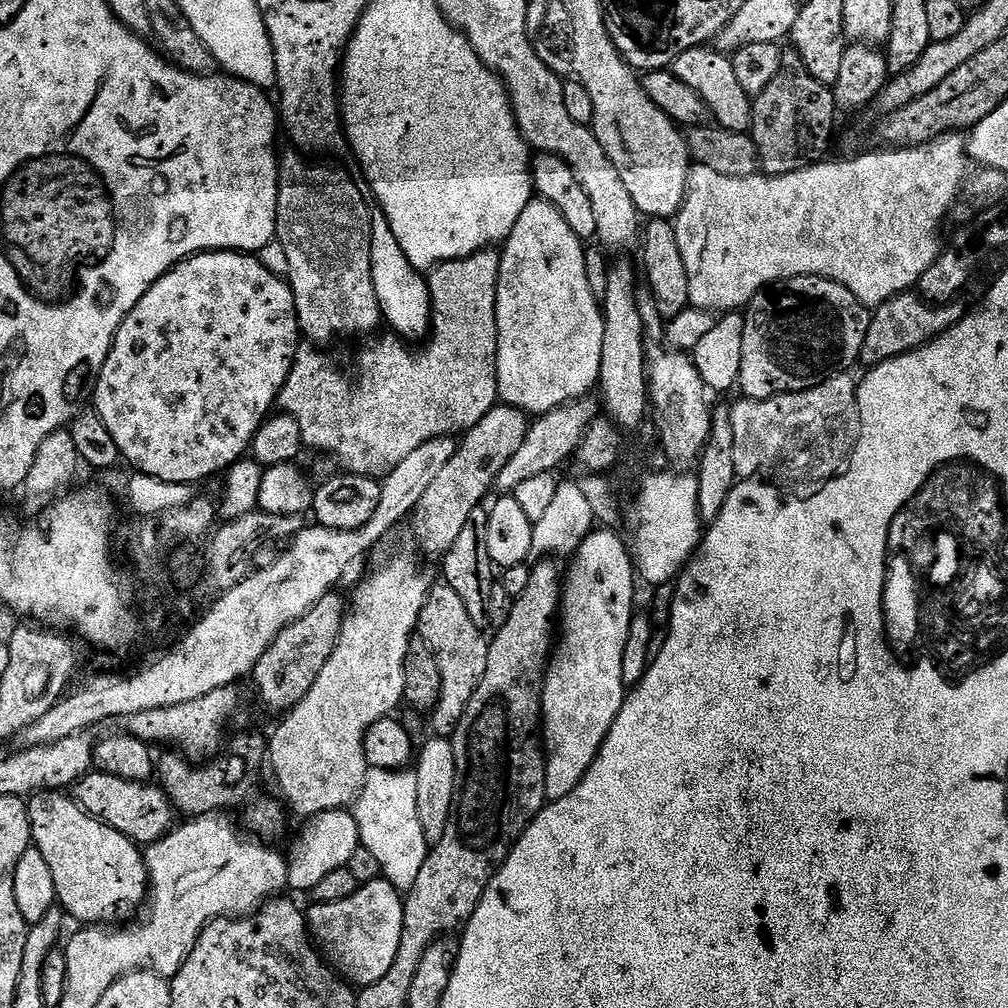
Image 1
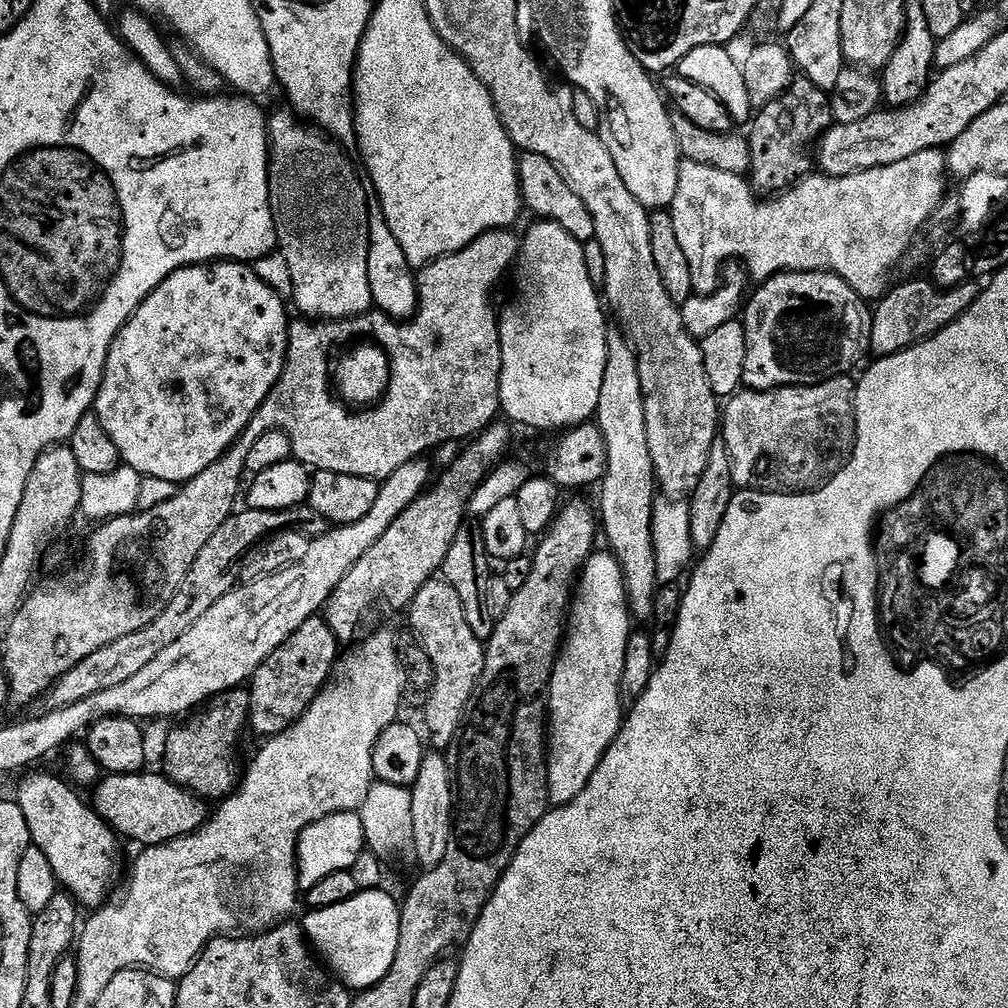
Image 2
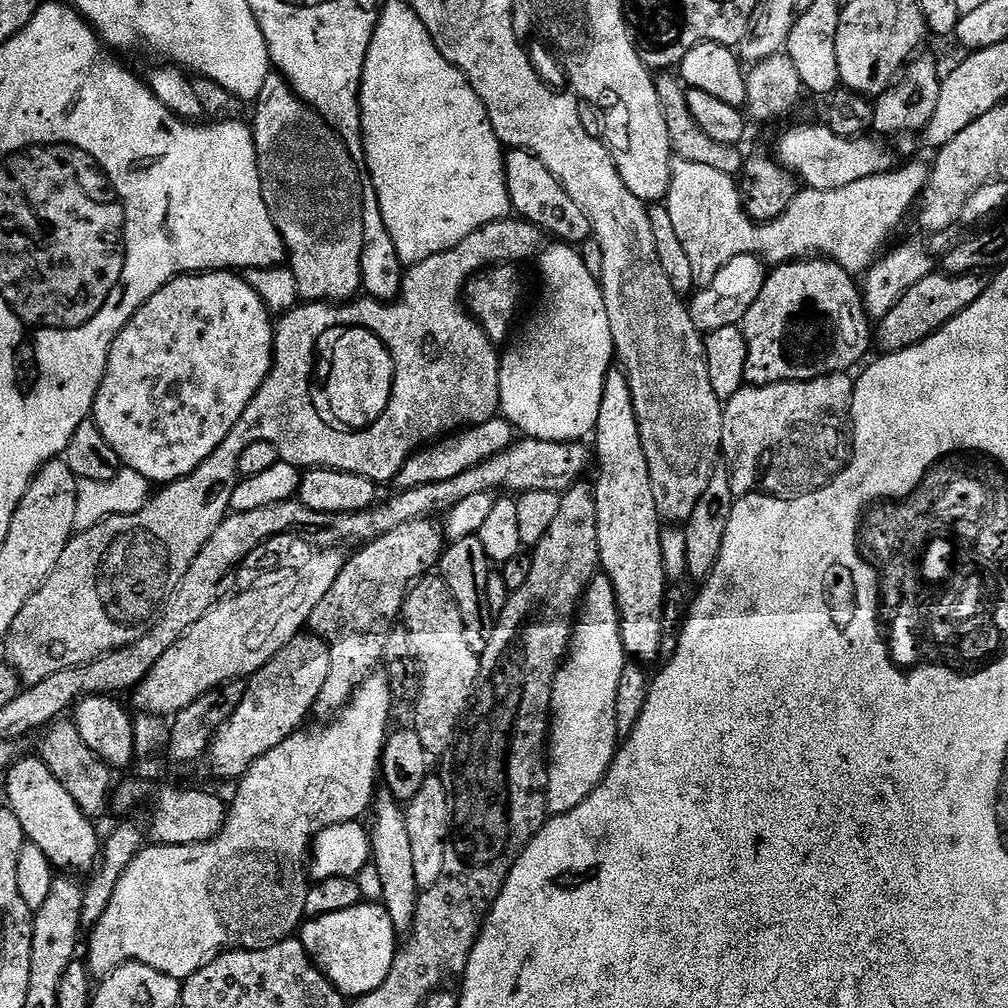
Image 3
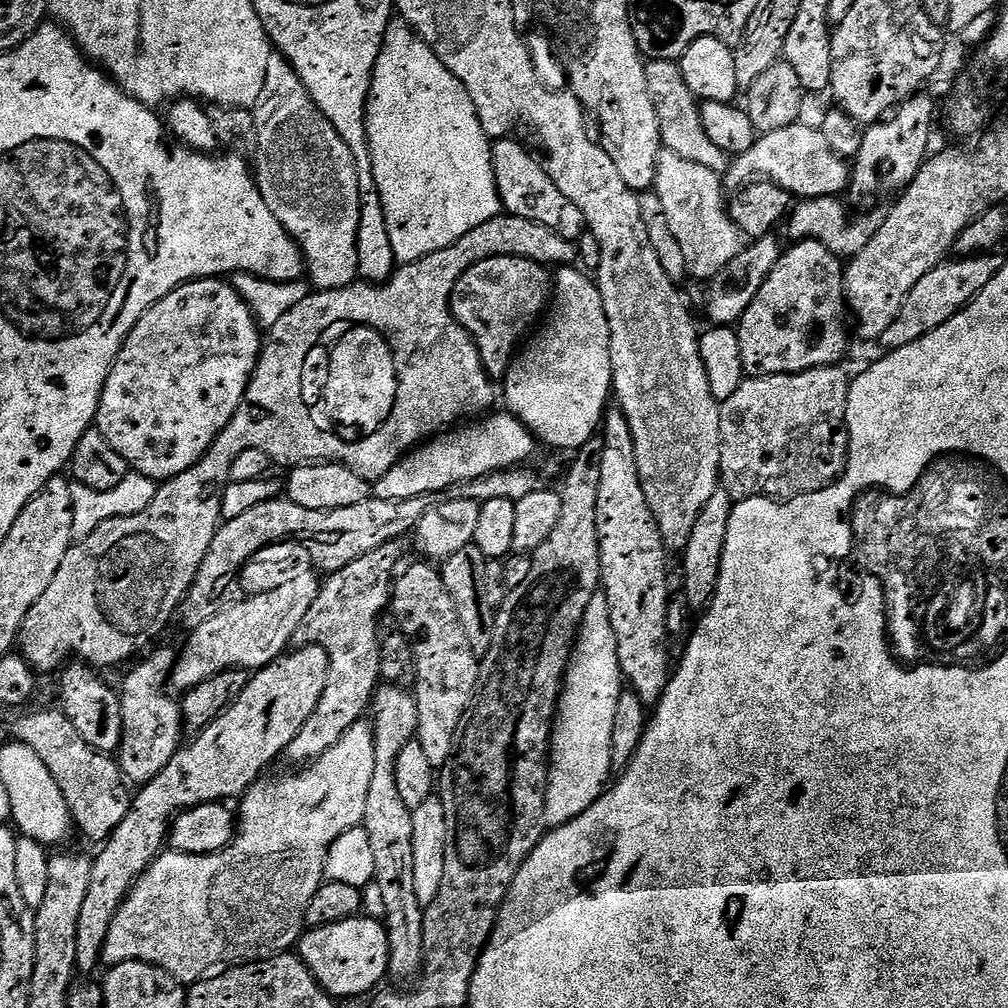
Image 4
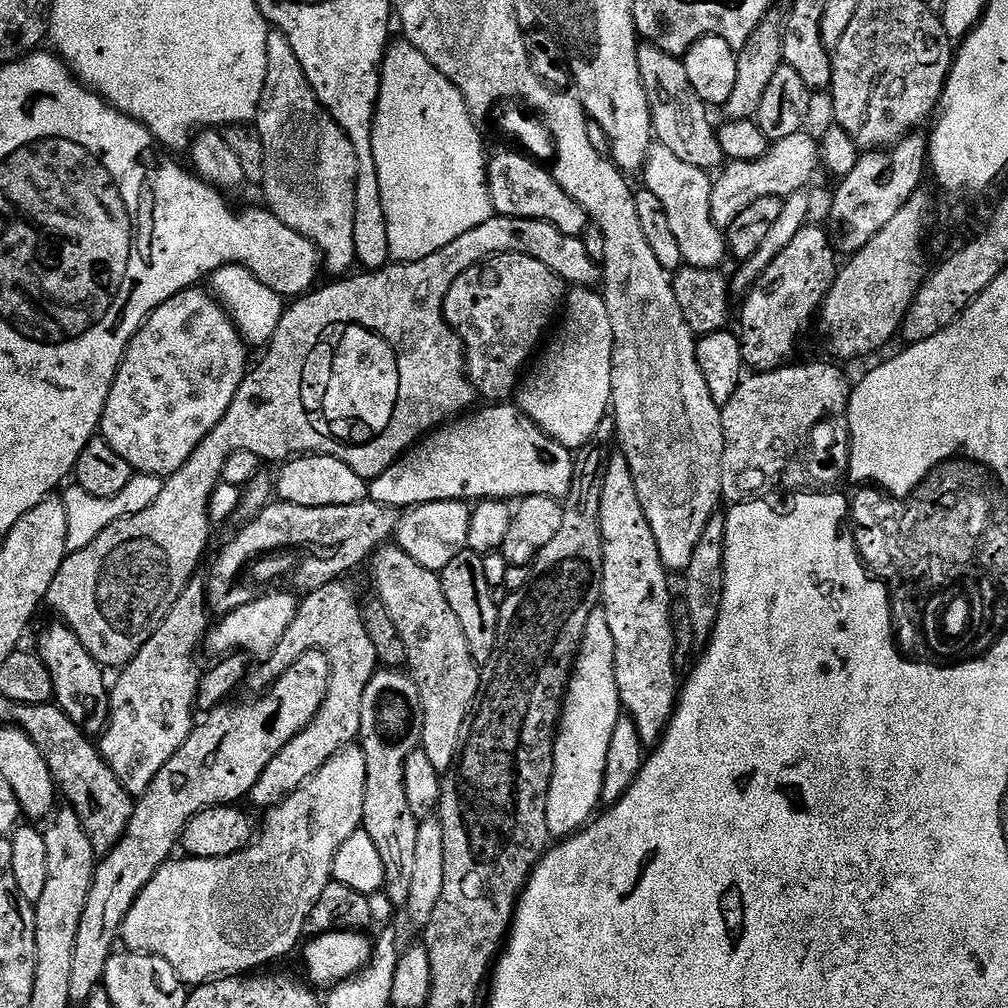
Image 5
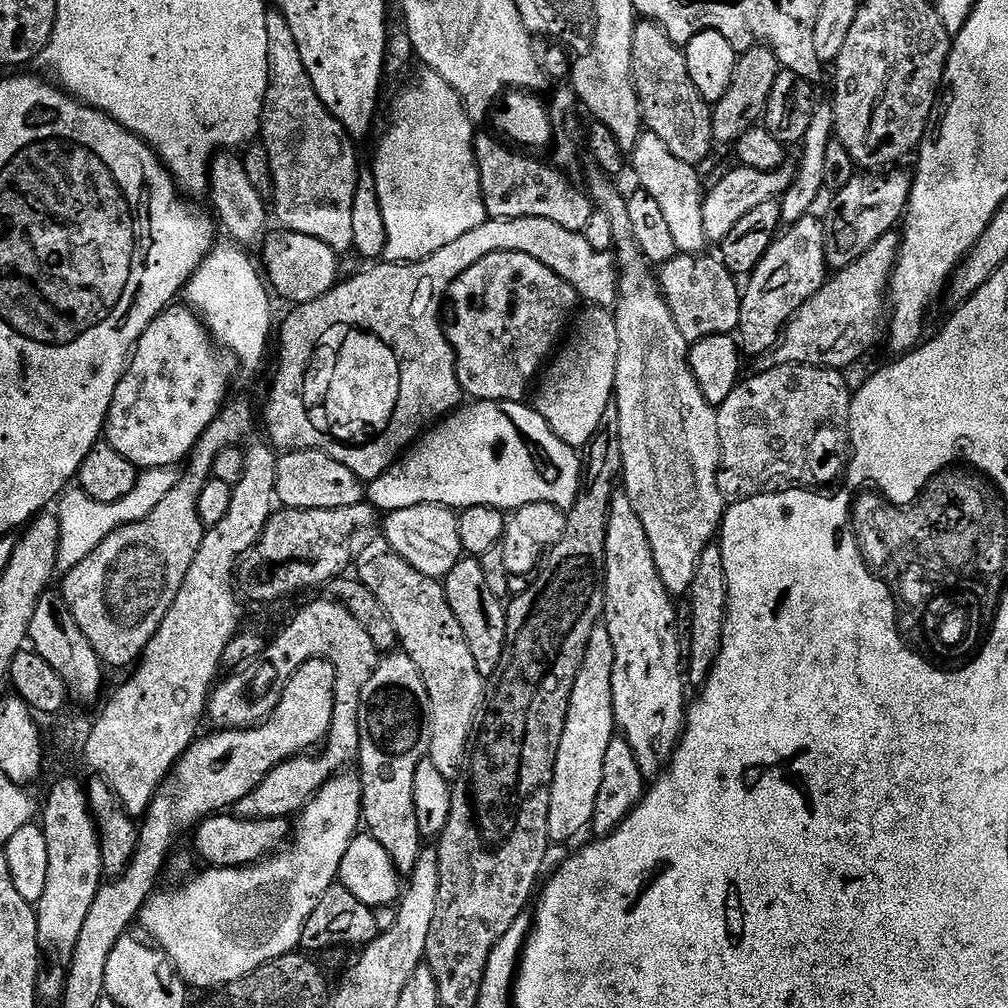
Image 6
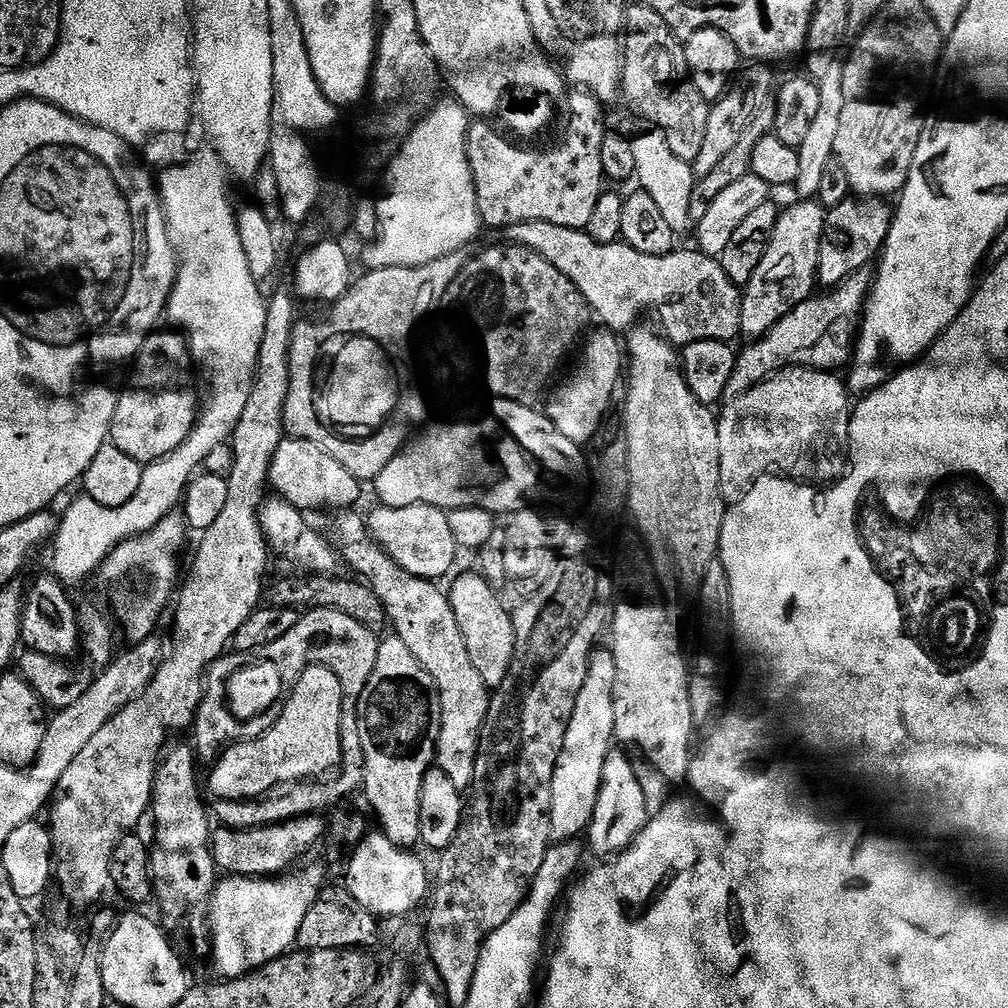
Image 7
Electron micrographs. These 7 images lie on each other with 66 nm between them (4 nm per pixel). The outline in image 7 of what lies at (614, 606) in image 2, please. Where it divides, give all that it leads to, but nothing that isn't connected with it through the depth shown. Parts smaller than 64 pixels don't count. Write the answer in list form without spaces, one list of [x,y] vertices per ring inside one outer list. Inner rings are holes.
[[[607,647],[593,651],[586,680],[578,690],[578,702],[574,702],[574,718],[566,730],[566,742],[558,758],[552,783],[552,840],[577,839],[587,829],[598,802],[598,790],[602,782],[602,762],[614,747],[614,673],[616,659]]]

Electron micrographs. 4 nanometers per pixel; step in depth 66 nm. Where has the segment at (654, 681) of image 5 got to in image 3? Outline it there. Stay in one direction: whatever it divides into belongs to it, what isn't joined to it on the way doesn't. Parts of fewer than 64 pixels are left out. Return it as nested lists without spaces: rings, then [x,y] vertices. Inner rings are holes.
[[[613,366],[608,369],[606,386],[602,390],[602,406],[598,406],[595,440],[594,460],[600,463],[600,473],[594,479],[600,568],[614,586],[624,651],[633,661],[645,662],[654,659],[664,644],[664,587],[669,586],[670,579],[663,566],[660,511],[658,502],[654,502],[654,486],[646,466],[646,450],[642,450],[638,414],[634,414],[634,398],[630,394],[630,382],[623,367]]]

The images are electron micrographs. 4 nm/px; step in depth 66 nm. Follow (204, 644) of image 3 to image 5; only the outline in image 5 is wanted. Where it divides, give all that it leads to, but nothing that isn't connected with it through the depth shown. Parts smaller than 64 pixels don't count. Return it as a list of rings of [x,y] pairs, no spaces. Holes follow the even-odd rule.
[[[272,592],[269,596],[257,595],[248,605],[223,613],[217,619],[220,621],[211,625],[206,637],[206,648],[216,652],[215,654],[247,652],[252,658],[267,658],[272,655],[278,642],[282,642],[282,634],[290,630],[290,622],[294,622],[297,607],[297,597],[292,597],[288,592]]]

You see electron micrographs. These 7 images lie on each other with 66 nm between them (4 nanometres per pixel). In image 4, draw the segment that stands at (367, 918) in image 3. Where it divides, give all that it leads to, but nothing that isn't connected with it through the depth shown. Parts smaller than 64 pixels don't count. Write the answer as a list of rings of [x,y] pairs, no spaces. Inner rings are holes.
[[[367,914],[321,928],[308,928],[298,941],[298,955],[329,996],[341,998],[371,993],[377,987],[375,984],[389,975],[388,929],[379,919],[371,920]]]

